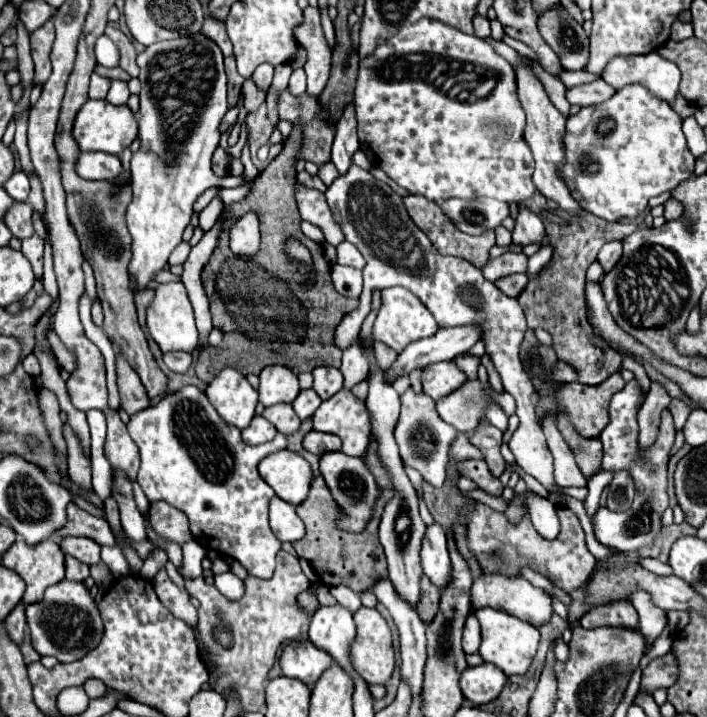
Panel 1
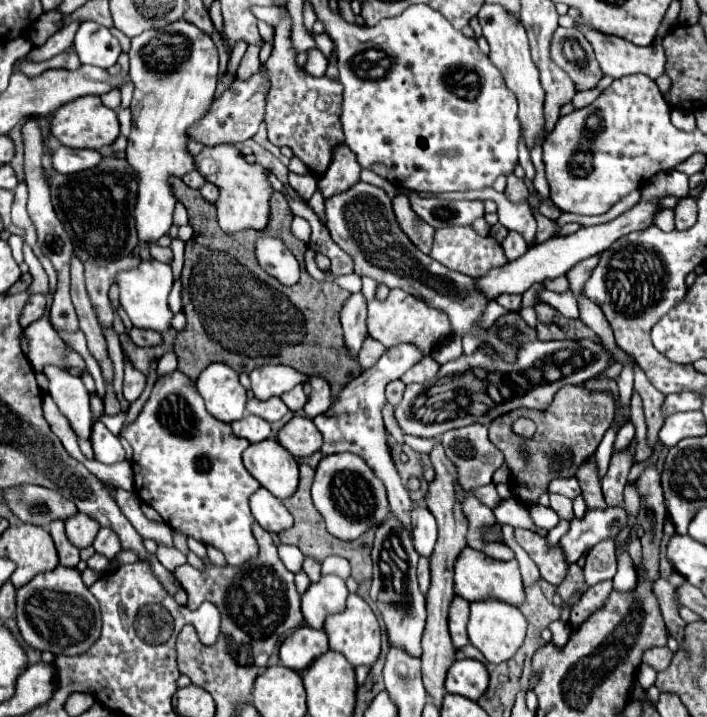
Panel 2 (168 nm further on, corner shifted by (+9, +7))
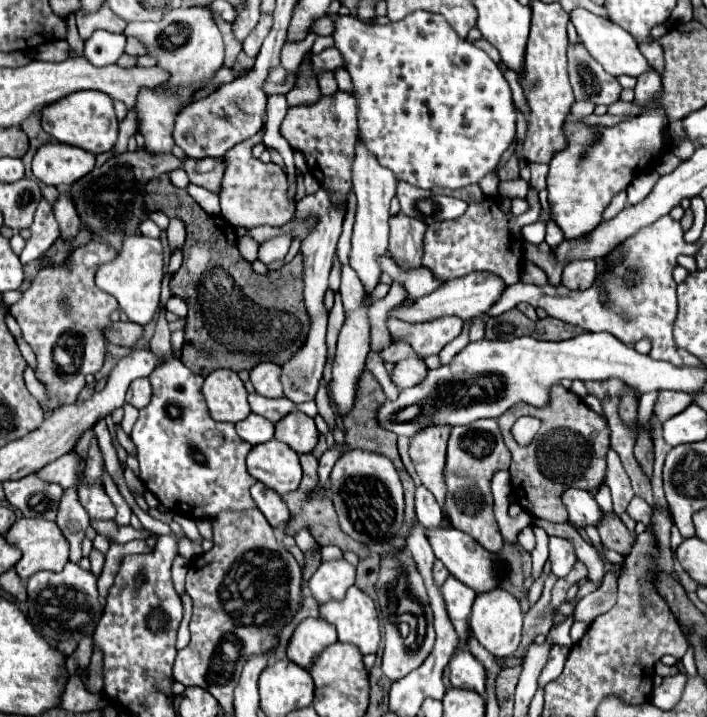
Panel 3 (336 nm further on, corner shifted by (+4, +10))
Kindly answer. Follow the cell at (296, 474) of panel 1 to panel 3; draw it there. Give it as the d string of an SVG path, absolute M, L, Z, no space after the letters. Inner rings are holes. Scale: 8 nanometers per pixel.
M278 440L256 444L246 462L248 472L268 488L276 490L280 496L296 490L302 480L298 454L288 444Z

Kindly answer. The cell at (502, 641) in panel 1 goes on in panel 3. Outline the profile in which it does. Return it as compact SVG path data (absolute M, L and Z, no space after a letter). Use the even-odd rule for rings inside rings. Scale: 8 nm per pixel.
M496 588L490 592L482 592L476 596L472 612L470 612L470 630L472 636L494 656L506 658L512 656L522 640L522 622L524 614L520 608L520 602L506 590Z

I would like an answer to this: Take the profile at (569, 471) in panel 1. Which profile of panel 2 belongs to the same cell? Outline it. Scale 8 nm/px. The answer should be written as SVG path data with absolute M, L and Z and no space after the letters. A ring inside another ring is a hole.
M571 477L571 479L553 479L551 485L549 485L549 493L565 495L573 501L575 497L581 495L581 489L579 489L579 483L577 483L575 477Z

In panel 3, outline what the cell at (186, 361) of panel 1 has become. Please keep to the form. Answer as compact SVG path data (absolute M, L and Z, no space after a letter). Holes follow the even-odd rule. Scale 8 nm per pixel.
M114 322L110 326L110 332L106 332L106 338L112 342L112 344L120 344L120 346L128 346L132 348L138 338L142 336L144 328L140 324L134 324L134 322Z

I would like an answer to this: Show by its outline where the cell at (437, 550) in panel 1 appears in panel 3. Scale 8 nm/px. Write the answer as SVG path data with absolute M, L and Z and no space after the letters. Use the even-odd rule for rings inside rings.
M424 486L416 488L416 518L426 530L436 530L440 528L440 522L442 522L440 506L434 500L432 492L426 490Z

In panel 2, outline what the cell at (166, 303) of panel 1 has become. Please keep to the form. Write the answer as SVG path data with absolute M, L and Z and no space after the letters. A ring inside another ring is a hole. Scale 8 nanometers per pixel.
M145 259L139 263L139 267L129 271L119 271L119 275L113 281L119 287L119 303L123 305L125 313L129 315L131 323L139 329L153 329L157 333L163 333L171 327L173 313L169 311L167 297L173 287L173 273L167 263L161 263L157 259Z

